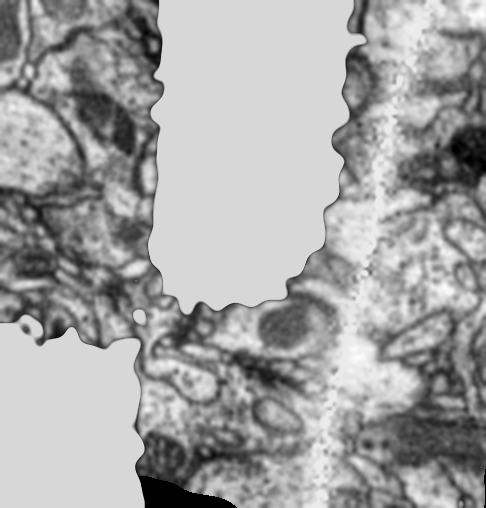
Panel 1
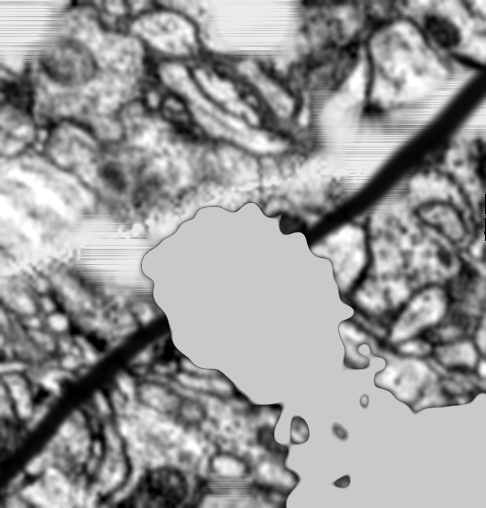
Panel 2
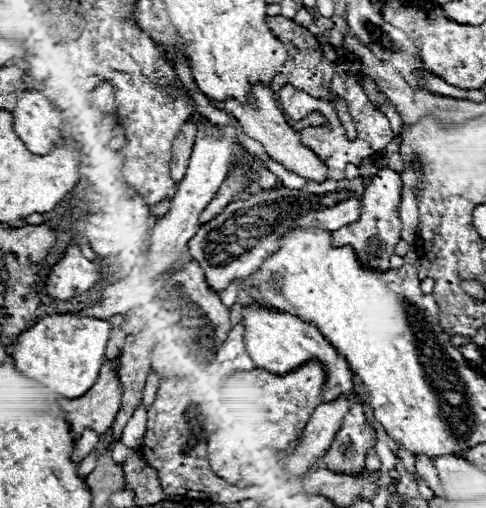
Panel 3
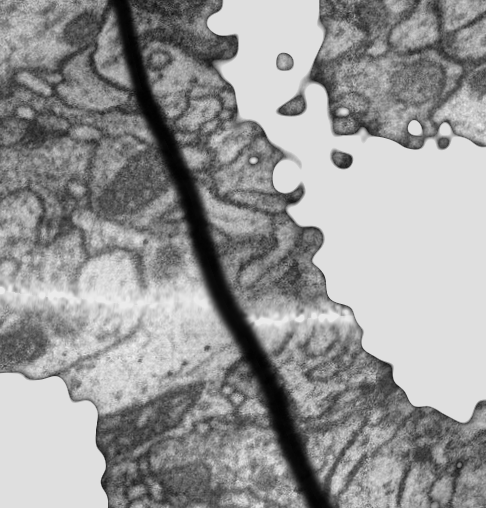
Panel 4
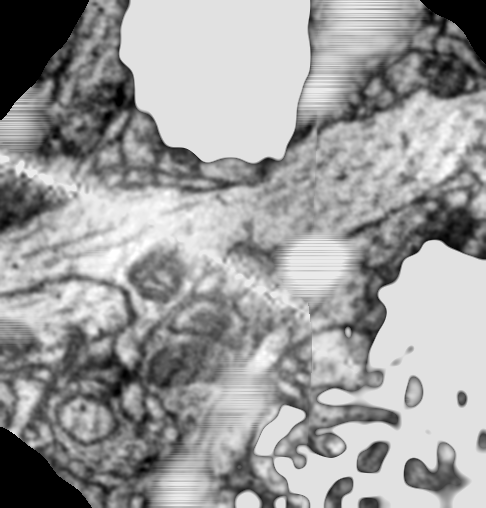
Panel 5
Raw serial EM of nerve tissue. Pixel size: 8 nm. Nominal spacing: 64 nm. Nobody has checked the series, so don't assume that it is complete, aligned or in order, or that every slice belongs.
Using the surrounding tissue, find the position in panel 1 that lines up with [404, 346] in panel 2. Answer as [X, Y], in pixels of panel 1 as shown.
[413, 355]

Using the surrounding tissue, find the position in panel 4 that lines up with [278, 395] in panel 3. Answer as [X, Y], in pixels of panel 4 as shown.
[61, 280]

